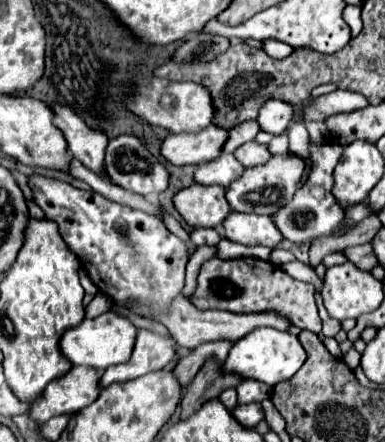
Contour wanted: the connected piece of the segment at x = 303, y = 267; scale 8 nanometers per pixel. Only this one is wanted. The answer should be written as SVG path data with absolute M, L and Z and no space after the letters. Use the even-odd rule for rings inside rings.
M293 261L283 264L281 267L291 277L299 280L312 283L316 291L321 291L323 287L322 280L317 276L315 270L309 265L301 263L300 261Z

